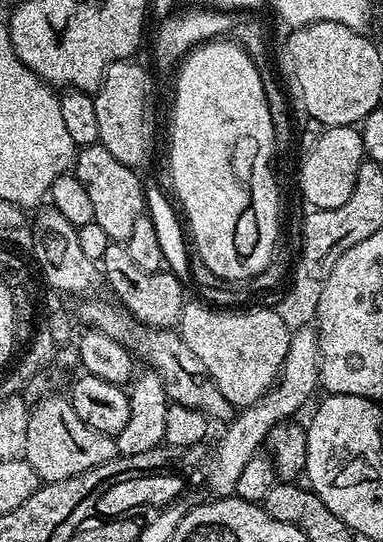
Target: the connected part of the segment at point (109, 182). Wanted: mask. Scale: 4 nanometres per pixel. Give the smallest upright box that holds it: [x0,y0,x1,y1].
[72,143,146,242]

